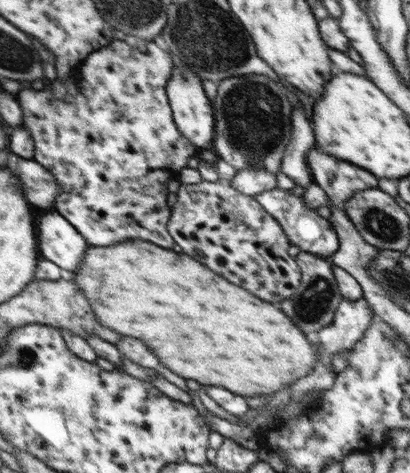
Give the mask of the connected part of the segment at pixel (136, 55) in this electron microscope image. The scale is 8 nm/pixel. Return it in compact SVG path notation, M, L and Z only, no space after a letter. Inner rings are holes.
M116 36L109 46L91 52L84 61L74 67L64 80L51 80L49 85L44 86L42 90L34 90L33 88L23 87L17 93L17 100L23 110L22 125L28 129L30 136L34 141L33 160L45 165L57 178L57 182L61 184L61 194L58 195L54 209L60 212L75 227L79 227L79 231L83 231L83 235L87 235L87 241L95 247L107 247L119 241L127 241L127 239L145 239L145 241L154 243L159 247L171 250L175 245L174 239L171 237L167 229L172 208L167 204L167 182L170 179L178 179L180 171L188 167L187 161L192 156L196 156L199 152L198 147L179 131L172 117L172 110L166 95L166 83L173 69L173 57L167 52L161 50L153 40L147 39L147 51L140 51L139 47L125 42L124 36Z

